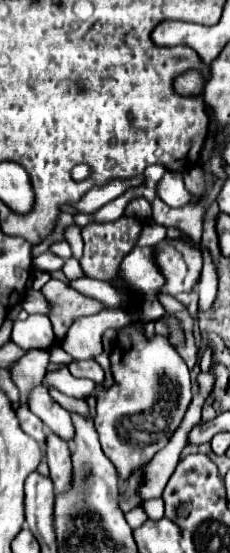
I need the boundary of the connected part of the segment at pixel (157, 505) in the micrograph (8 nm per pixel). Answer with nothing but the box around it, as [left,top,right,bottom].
[142,498,164,520]

